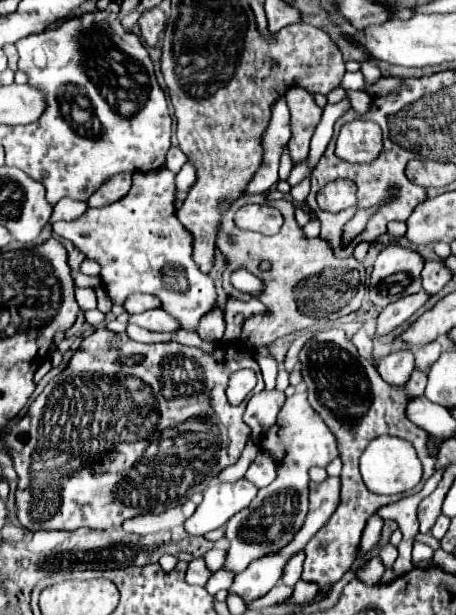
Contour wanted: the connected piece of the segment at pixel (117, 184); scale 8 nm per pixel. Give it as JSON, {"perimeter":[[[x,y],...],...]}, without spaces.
{"perimeter":[[[125,173],[125,175],[115,175],[113,179],[109,179],[109,183],[105,183],[105,187],[99,187],[87,201],[89,207],[105,207],[111,205],[115,201],[119,201],[121,197],[125,197],[129,193],[133,185],[133,173]]]}

